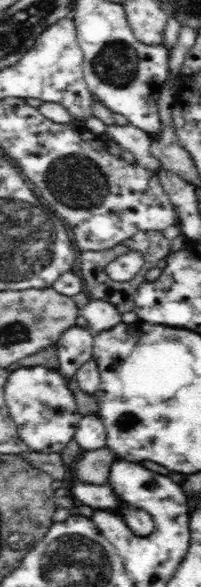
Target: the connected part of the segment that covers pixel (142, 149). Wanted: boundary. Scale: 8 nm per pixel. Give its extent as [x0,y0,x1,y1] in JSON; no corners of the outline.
[107,124,161,170]

